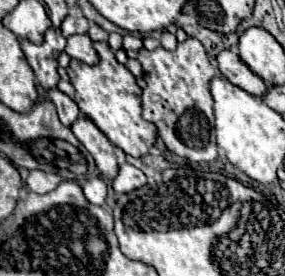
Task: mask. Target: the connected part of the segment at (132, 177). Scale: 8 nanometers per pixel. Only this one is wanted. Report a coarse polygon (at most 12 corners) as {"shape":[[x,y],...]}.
{"shape":[[122,164],[112,180],[116,192],[130,192],[146,184],[142,170]]}

